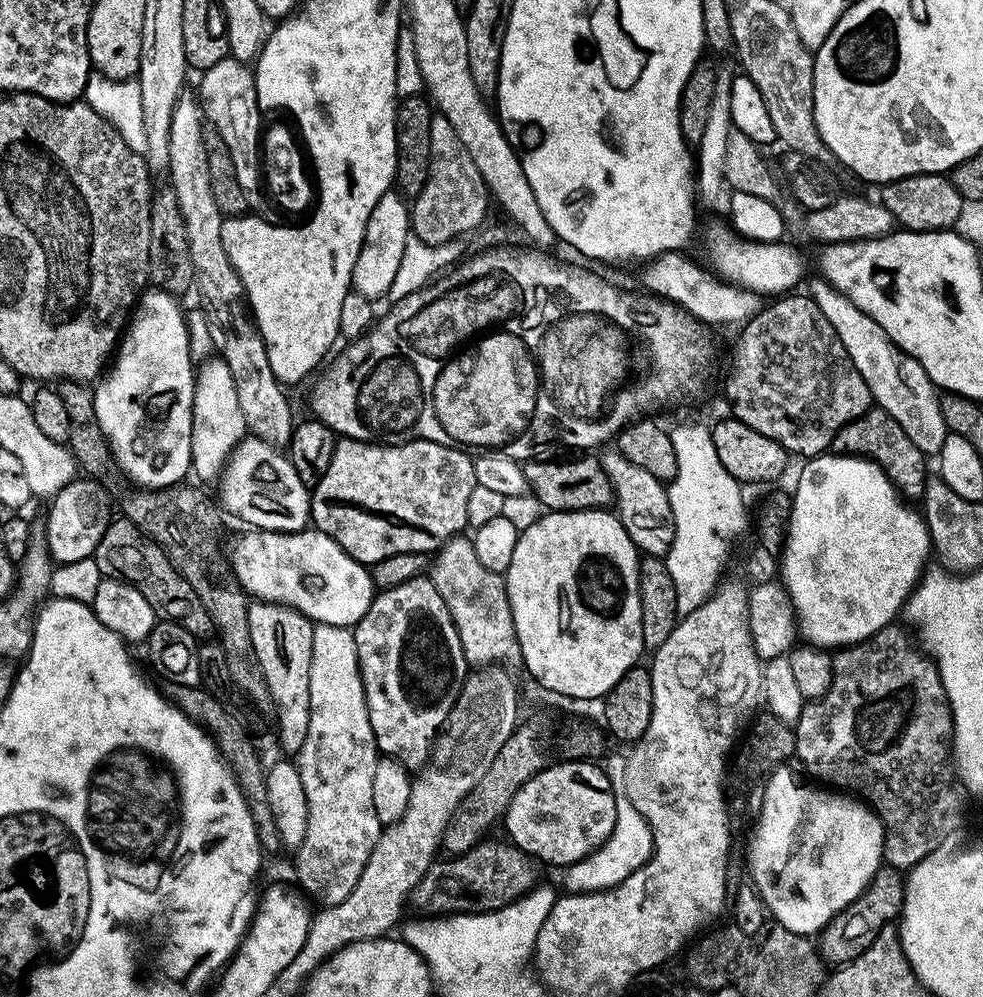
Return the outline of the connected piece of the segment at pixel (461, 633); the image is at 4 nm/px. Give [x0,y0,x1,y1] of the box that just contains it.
[430,538,521,666]

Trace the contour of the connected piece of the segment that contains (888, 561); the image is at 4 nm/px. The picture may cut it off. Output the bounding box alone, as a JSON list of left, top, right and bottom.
[780,454,933,650]

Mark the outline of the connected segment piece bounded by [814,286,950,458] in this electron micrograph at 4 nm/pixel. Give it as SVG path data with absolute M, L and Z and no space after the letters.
M825 286L814 293L814 299L825 318L840 335L842 346L846 346L848 357L854 362L858 374L862 374L866 386L870 386L873 401L888 412L890 418L894 418L894 422L898 422L898 426L906 430L906 434L910 434L910 442L914 442L914 446L918 446L925 457L939 457L950 433L946 418L942 418L941 395L926 370L914 357L907 356L896 347L886 330L882 330L882 326L878 326L878 322L867 316L861 308L854 306L843 292Z

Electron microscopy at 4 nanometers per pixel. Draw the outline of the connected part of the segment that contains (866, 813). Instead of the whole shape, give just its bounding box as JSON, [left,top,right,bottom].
[748,766,884,938]

